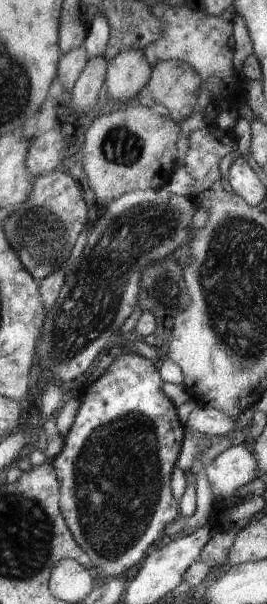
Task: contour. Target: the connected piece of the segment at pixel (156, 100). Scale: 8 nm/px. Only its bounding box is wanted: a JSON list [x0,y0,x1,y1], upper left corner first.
[137,60,201,126]

